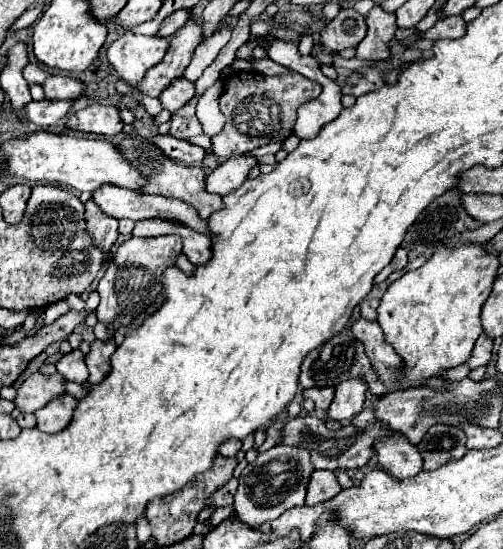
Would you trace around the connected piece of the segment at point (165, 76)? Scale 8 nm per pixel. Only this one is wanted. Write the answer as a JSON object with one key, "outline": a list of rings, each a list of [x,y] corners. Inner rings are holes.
{"outline":[[[191,18],[179,32],[173,34],[171,50],[167,52],[163,62],[153,66],[145,74],[143,84],[137,84],[135,88],[151,98],[157,98],[163,92],[163,88],[167,88],[167,84],[181,78],[181,74],[183,74],[185,66],[189,64],[191,54],[199,42],[201,42],[201,28]]]}

